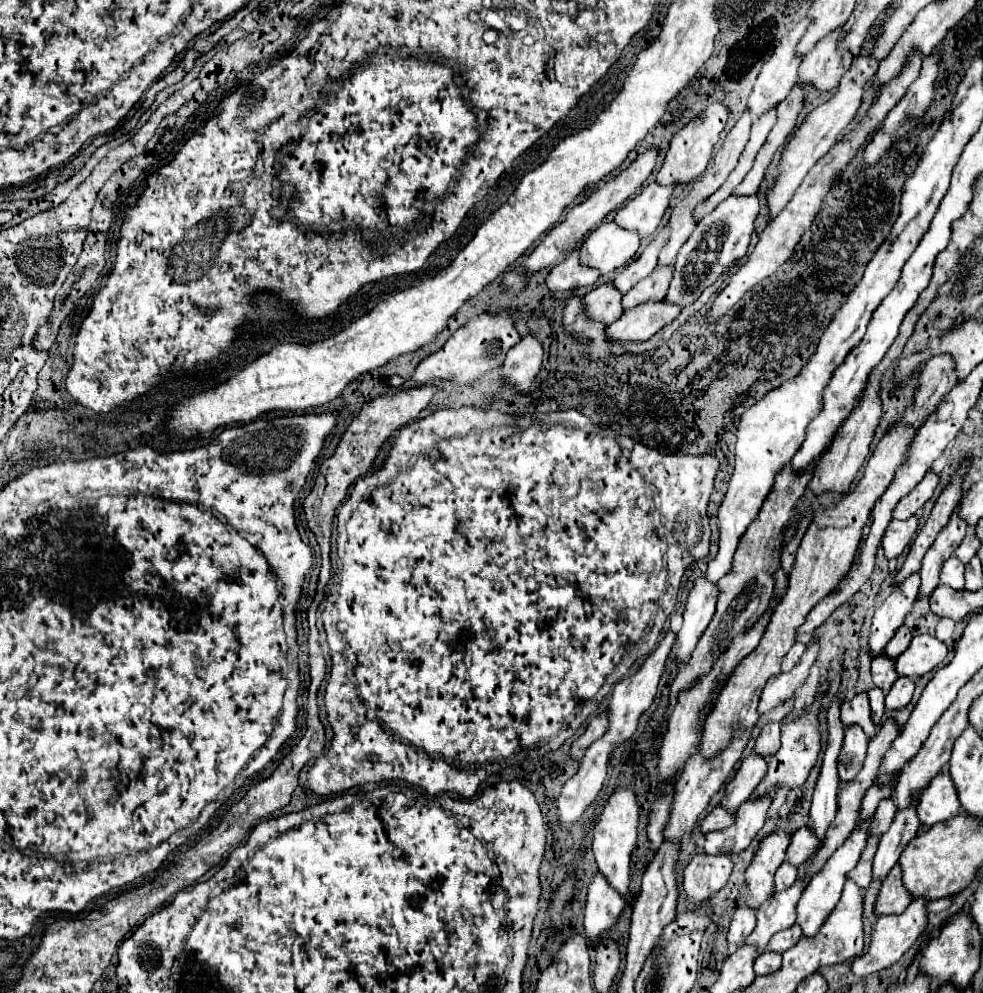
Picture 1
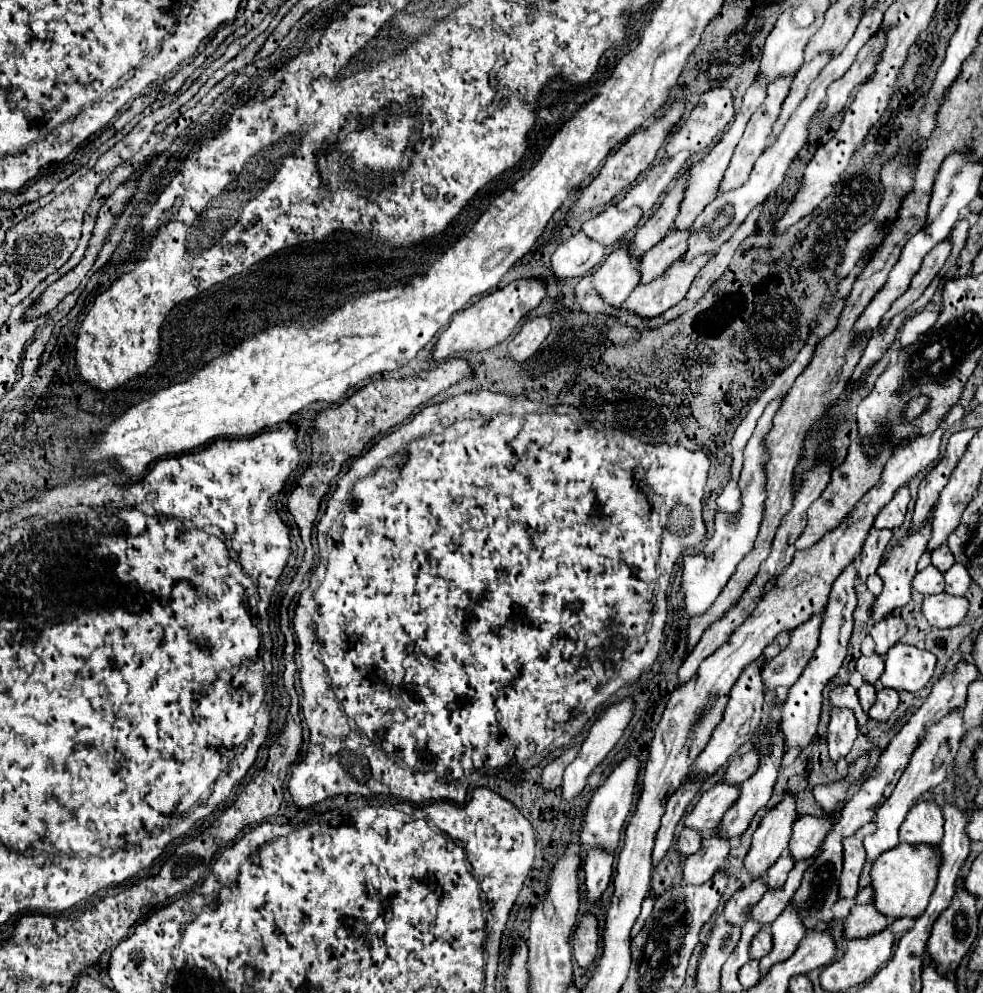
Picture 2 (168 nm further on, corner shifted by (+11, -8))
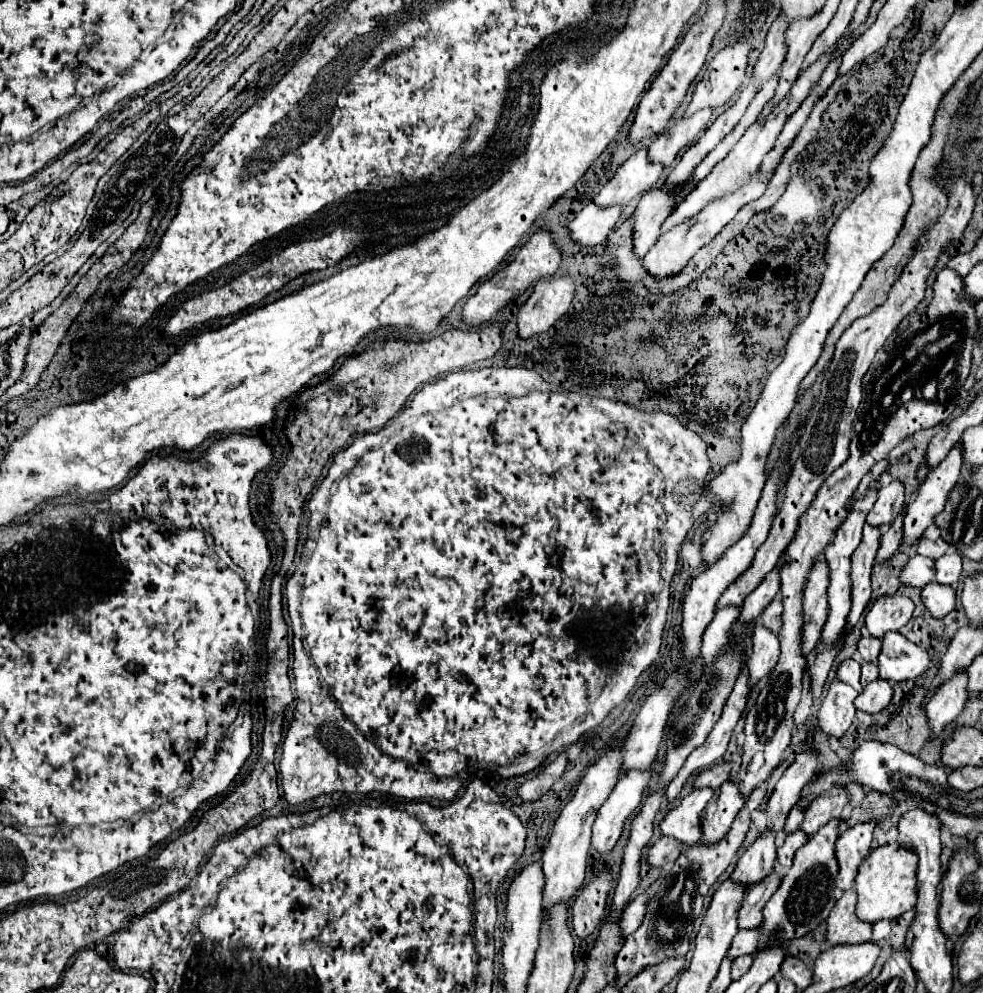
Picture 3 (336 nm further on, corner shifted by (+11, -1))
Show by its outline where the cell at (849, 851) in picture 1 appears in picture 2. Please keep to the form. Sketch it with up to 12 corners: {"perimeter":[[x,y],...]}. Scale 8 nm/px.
{"perimeter":[[789,904],[771,924],[775,948],[759,962],[763,976],[797,950],[807,928]]}

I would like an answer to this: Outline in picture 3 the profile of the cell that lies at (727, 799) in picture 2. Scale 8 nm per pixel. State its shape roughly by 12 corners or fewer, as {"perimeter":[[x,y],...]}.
{"perimeter":[[695,789],[659,823],[683,845],[701,837],[701,811],[711,789]]}

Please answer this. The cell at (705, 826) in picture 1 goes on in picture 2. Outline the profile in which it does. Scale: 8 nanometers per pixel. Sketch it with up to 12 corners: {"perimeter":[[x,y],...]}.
{"perimeter":[[683,828],[677,844],[681,856],[701,846],[699,830]]}

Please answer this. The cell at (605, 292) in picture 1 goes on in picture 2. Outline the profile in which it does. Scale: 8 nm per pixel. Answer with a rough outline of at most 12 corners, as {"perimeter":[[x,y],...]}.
{"perimeter":[[617,248],[593,274],[593,290],[619,308],[639,284],[639,260]]}

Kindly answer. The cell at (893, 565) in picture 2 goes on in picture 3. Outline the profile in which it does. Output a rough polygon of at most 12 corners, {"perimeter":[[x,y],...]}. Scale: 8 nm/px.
{"perimeter":[[957,443],[927,473],[907,507],[903,543],[913,545],[941,513],[959,481],[963,447]]}

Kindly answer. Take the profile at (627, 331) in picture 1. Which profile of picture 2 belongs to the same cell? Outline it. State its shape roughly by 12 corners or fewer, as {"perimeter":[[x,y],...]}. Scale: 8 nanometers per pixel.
{"perimeter":[[707,256],[677,260],[655,284],[637,286],[623,302],[639,318],[679,304]]}

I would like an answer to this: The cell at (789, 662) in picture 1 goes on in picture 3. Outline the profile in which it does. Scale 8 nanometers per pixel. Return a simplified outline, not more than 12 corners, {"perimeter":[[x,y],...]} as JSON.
{"perimeter":[[775,597],[761,613],[761,623],[773,633],[781,629],[783,603]]}

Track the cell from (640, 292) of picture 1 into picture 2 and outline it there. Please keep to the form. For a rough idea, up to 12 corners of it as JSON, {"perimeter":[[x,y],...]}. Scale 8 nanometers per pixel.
{"perimeter":[[671,230],[641,260],[639,284],[661,278],[687,252],[689,232]]}

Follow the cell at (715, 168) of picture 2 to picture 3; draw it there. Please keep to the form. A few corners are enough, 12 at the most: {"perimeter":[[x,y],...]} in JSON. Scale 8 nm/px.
{"perimeter":[[779,15],[753,69],[757,89],[787,53],[787,21]]}

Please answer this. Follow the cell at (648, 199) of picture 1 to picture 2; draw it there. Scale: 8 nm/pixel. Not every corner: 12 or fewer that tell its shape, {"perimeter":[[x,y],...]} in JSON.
{"perimeter":[[687,152],[663,158],[617,202],[621,212],[651,216],[659,196],[677,178]]}

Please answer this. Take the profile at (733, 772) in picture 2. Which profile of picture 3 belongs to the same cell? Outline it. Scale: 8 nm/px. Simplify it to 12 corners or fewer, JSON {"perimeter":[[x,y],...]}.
{"perimeter":[[717,763],[703,769],[693,789],[719,789],[727,781],[731,763]]}

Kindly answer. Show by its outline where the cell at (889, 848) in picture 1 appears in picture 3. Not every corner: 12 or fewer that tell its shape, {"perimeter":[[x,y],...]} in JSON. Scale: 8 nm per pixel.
{"perimeter":[[967,671],[943,681],[927,701],[931,733],[963,711]]}

